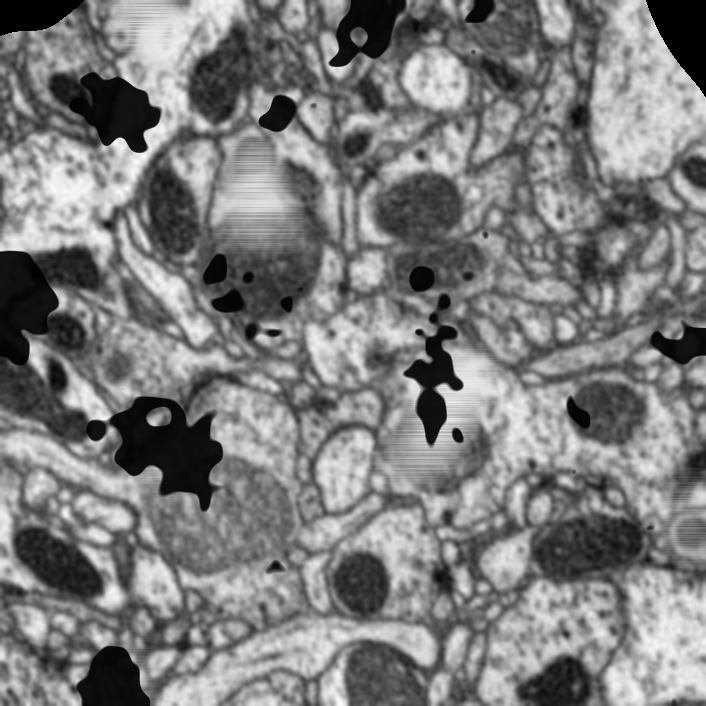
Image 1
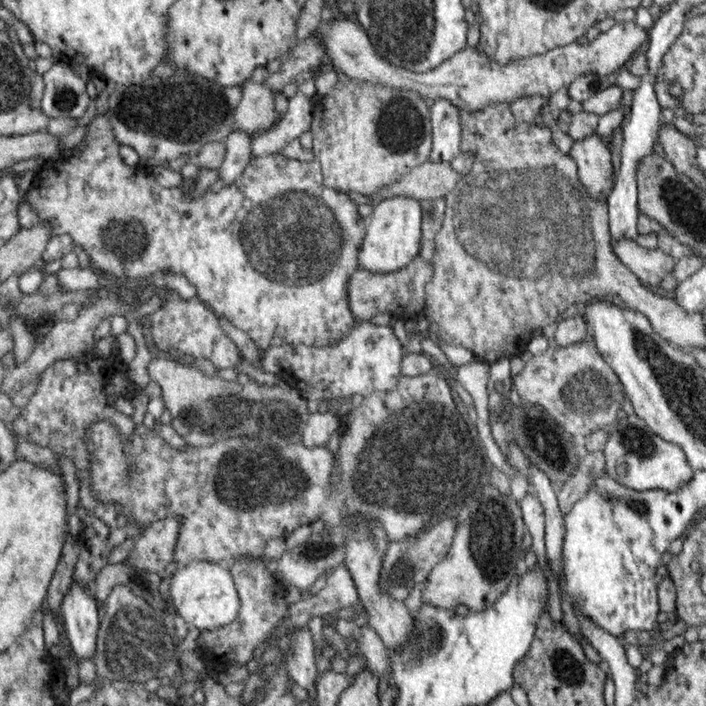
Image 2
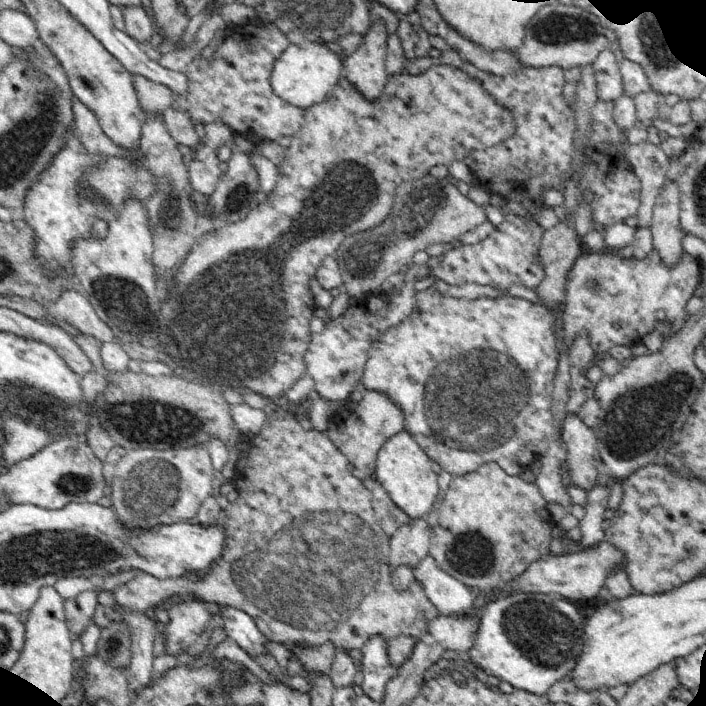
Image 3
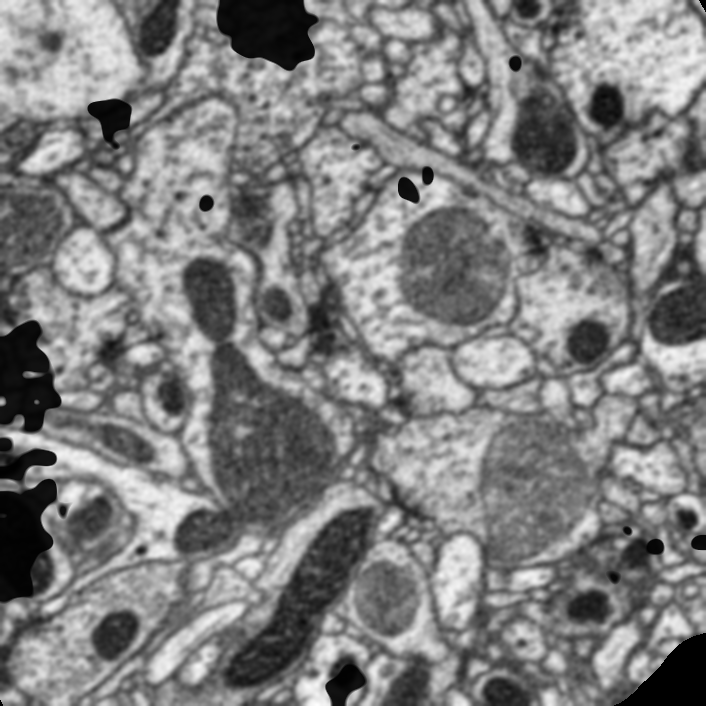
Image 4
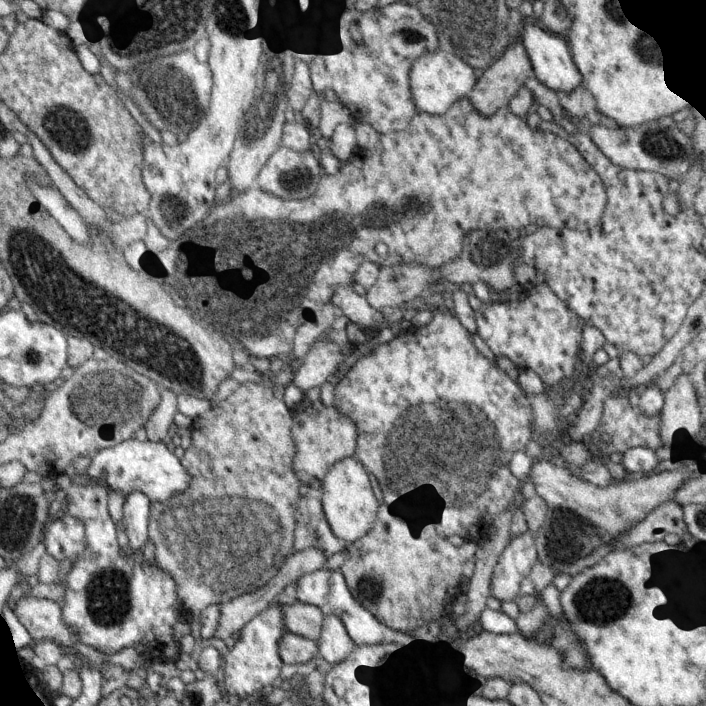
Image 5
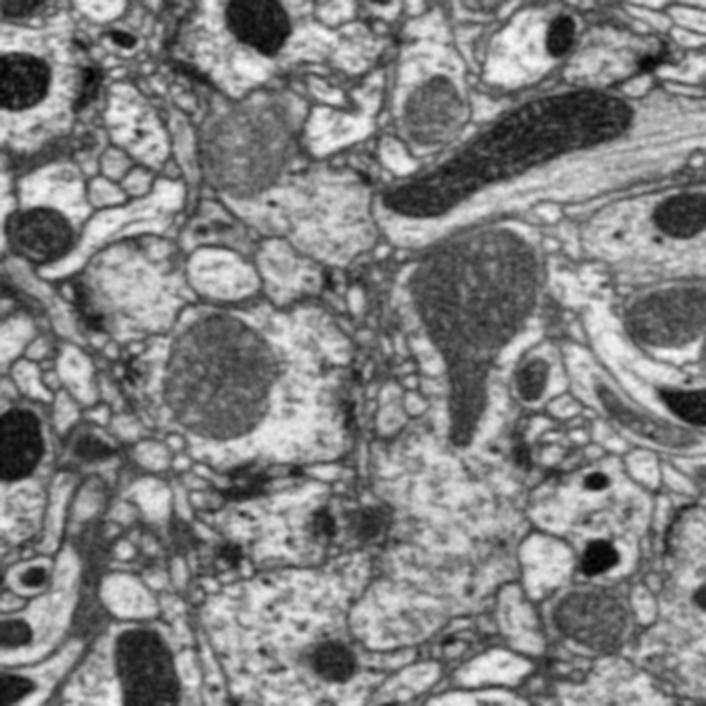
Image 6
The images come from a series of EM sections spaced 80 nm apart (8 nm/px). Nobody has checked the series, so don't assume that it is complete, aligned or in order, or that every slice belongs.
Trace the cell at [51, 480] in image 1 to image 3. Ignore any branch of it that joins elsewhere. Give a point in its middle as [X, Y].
[143, 630]

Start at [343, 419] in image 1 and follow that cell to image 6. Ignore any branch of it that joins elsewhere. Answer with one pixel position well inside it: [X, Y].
[287, 278]

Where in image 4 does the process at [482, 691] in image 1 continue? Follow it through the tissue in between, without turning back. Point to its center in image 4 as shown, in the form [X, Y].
[659, 148]

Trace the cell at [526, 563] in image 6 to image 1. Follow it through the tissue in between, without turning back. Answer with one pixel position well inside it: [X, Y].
[434, 79]

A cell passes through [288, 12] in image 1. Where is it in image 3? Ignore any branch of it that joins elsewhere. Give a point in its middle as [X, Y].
[153, 96]

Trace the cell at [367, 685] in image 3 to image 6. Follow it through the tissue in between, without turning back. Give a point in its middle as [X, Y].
[133, 124]

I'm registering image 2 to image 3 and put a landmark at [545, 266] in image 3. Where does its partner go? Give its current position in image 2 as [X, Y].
[152, 288]

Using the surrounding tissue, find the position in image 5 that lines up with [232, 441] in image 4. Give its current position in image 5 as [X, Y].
[261, 235]

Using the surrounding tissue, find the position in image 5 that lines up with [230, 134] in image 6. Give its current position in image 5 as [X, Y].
[222, 568]

